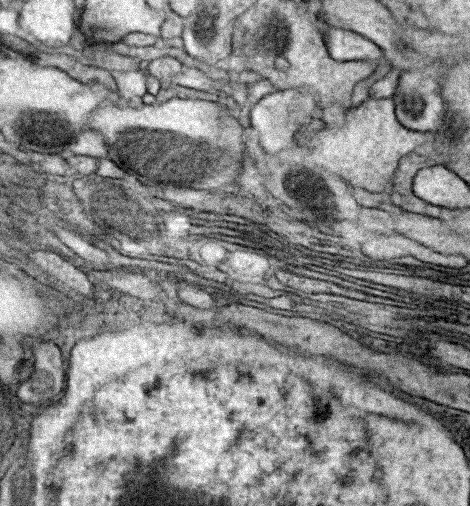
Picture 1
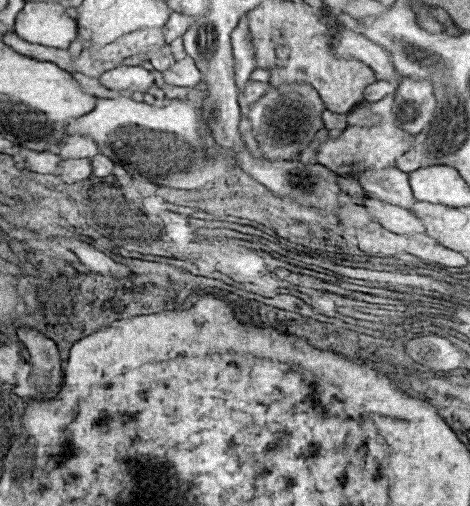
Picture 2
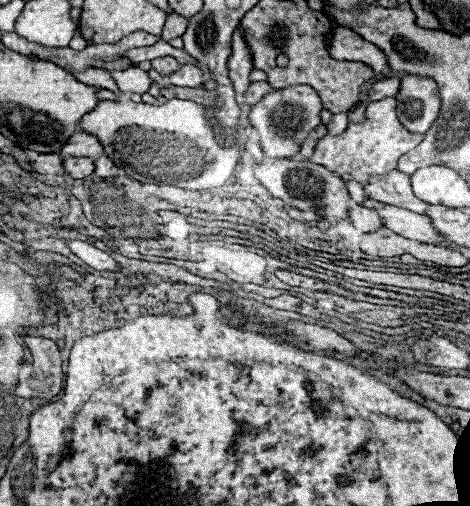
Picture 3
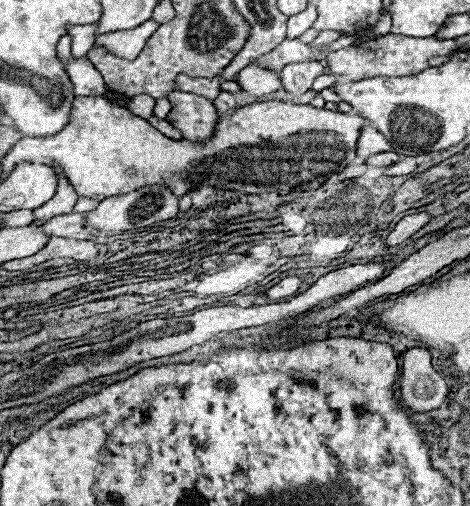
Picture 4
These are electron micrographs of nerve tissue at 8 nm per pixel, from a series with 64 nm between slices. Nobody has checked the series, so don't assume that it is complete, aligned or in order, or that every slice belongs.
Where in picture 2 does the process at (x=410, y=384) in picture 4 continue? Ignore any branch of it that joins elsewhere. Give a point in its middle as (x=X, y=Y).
(x=44, y=354)

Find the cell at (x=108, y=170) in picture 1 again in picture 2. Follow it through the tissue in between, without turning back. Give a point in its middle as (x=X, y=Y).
(x=101, y=167)

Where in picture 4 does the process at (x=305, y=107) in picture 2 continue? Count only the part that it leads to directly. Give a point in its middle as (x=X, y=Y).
(x=194, y=116)

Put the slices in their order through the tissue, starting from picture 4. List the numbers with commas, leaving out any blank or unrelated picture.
4, 1, 3, 2

